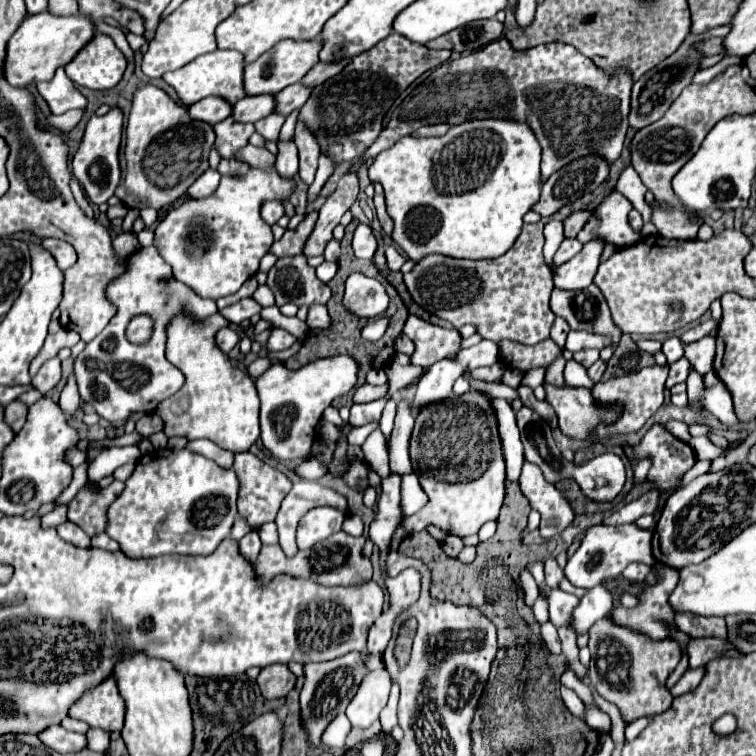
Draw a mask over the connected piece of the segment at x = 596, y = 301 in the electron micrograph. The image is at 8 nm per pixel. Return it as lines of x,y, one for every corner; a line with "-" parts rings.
588,285
580,291
566,291
554,289
550,299
550,309
554,315
564,317
574,331
590,331
590,333
604,333
612,335
614,347
602,351
602,359
610,359
622,333
610,319
606,299
596,285

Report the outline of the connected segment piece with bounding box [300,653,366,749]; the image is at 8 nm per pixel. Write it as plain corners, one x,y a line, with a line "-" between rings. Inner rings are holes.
348,653
340,659
326,661
326,663
308,663
304,665
304,677
306,683
300,693
300,705
302,705
302,721
304,729
310,733
312,749
320,743
320,735
324,733
326,725
338,715
344,713
350,699
356,695
356,689
366,675
366,669
362,665
362,659
358,653

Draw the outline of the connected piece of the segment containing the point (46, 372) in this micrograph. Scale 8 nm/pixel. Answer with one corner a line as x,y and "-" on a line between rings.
54,357
42,365
36,377
32,377
32,387
40,393
48,393
60,381
60,359

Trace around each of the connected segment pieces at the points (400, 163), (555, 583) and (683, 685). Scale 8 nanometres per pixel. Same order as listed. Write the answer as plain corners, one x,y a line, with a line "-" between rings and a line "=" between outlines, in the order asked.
472,119
472,121
450,127
450,131
446,135
442,135
442,137
420,139
420,137
406,135
406,137
398,139
390,149
384,149
384,153
378,153
372,159
372,165
368,167
368,177
370,177
370,183
380,183
384,187
388,215
394,221
392,239
394,239
394,243
398,247
404,249
404,253
412,261
420,261
422,257
426,257
430,253
442,253
442,255
464,257
464,259
494,259
494,257
504,255
514,245
514,241
520,235
520,229
524,225
524,215
540,199
540,191
542,191
540,161
542,161
540,141
536,141
536,135
532,133
532,129
528,129
528,125
524,125
524,121
516,121
516,119
=
546,559
546,585
552,587
552,589
558,589
560,587
560,581
564,579
564,569
558,567
556,559
=
704,667
688,669
688,671
680,677
680,681
670,689
670,691
672,691
672,695
674,695
674,697
678,697
678,695
684,695
684,693
688,693
688,691
696,689
696,685
700,685
700,681
702,681
702,675
704,675

